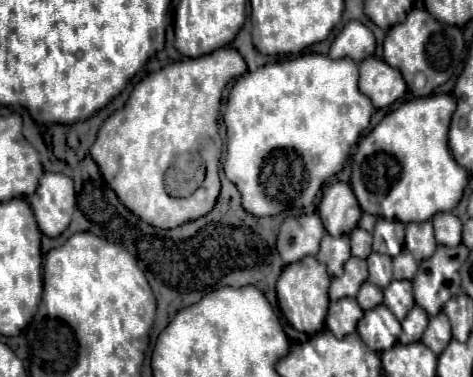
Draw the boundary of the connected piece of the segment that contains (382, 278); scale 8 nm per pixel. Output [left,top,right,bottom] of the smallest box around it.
[368,252,392,288]

